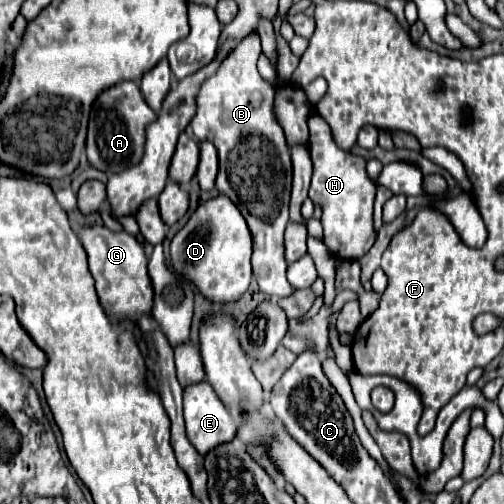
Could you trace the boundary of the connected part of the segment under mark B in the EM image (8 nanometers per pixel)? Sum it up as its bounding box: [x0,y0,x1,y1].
[190,36,294,298]

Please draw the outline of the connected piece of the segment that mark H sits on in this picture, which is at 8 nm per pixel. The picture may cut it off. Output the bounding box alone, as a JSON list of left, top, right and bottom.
[308,115,376,260]

